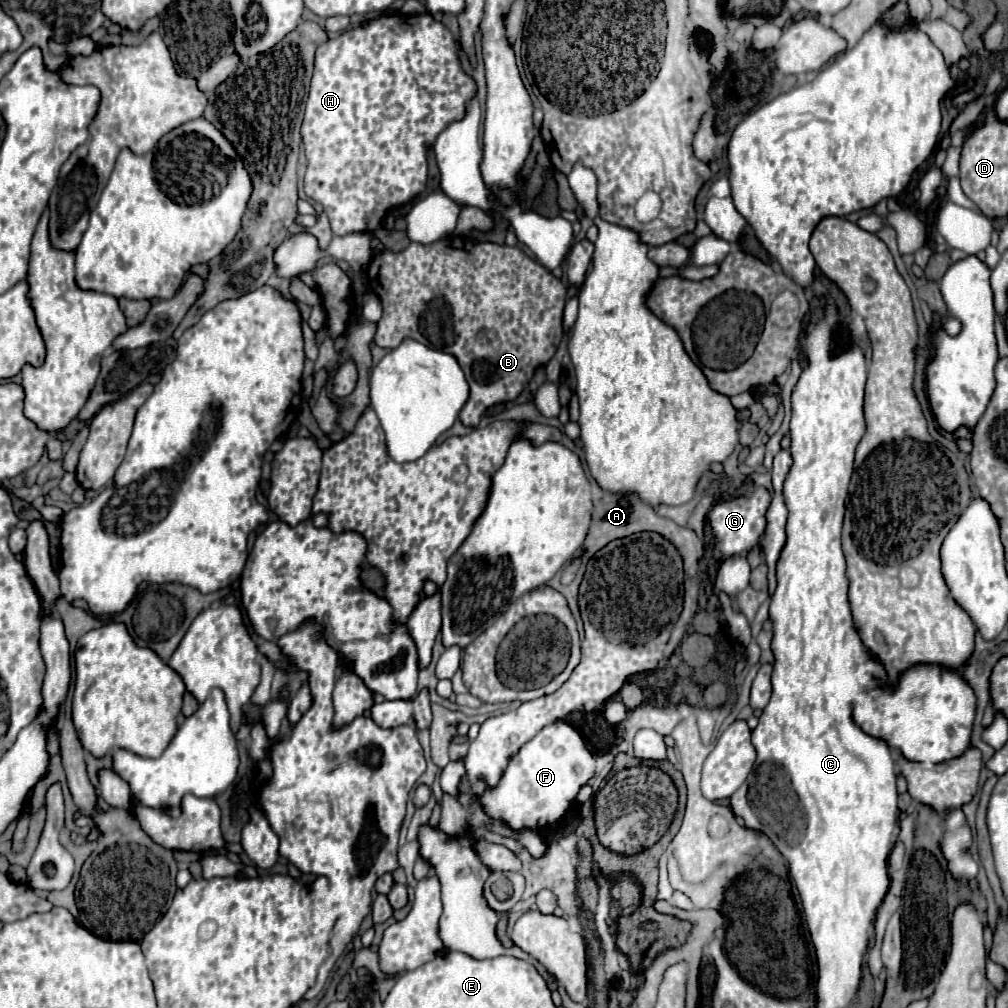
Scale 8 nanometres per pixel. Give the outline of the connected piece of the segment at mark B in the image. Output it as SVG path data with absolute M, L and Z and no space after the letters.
M447 237L443 241L435 241L435 243L429 243L429 245L423 245L423 243L409 243L403 251L399 253L393 253L393 251L383 251L379 255L375 255L369 263L369 283L371 283L371 289L375 291L375 295L379 297L381 305L383 305L383 317L379 319L377 323L377 335L375 335L375 343L379 347L387 347L387 349L395 349L403 339L411 337L431 349L439 349L439 351L447 351L451 355L457 357L463 373L465 373L465 379L471 387L471 395L469 395L469 401L465 403L465 407L461 409L459 413L459 419L463 425L469 425L469 427L475 427L481 419L481 415L485 413L485 409L489 409L491 405L497 405L497 403L509 403L509 401L515 401L525 385L533 379L535 371L541 367L541 365L547 365L551 361L551 357L555 355L557 351L557 335L559 335L559 343L561 343L561 337L563 337L563 329L561 329L561 317L563 317L563 307L565 307L565 299L567 299L567 287L561 283L561 279L557 279L547 267L543 267L541 263L533 261L531 257L527 257L519 247L509 247L509 245L499 245L499 243L469 243L469 251L465 249L463 245L463 239L455 239L455 237Z

